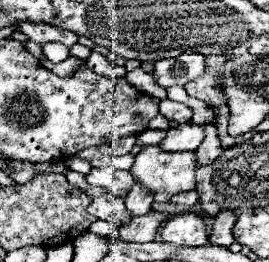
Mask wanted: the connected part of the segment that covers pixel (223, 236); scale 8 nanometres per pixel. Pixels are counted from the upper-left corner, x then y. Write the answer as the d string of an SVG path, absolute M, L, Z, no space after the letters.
M221 210L213 218L213 230L211 230L211 242L217 246L231 246L233 244L233 222L235 214L231 210Z

